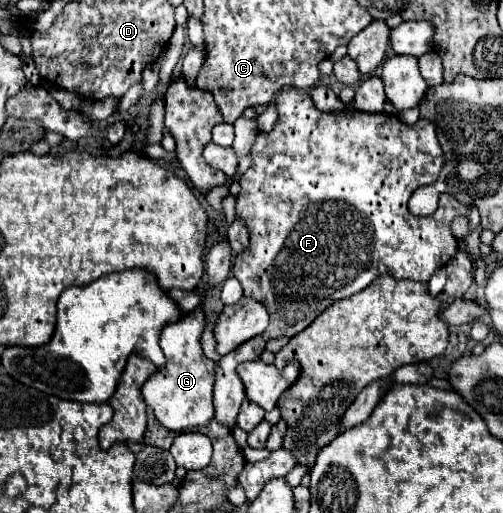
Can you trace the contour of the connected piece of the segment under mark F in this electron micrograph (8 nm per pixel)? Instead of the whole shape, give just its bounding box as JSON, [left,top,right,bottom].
[214,88,468,428]

